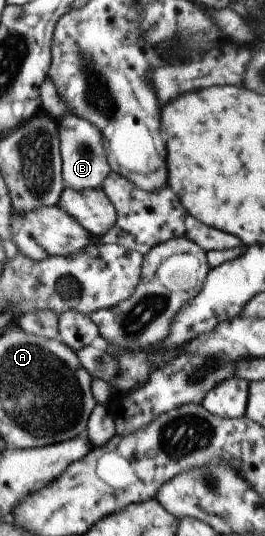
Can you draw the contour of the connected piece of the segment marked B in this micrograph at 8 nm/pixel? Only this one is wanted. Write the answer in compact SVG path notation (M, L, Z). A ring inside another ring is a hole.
M67 114L58 122L60 151L62 157L62 180L64 187L73 191L83 189L101 189L107 179L110 165L107 159L103 134L90 121L74 114Z

